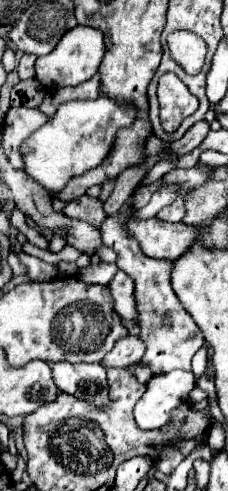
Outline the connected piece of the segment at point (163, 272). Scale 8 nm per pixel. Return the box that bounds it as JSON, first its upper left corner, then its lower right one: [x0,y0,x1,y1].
[100,185,204,374]

